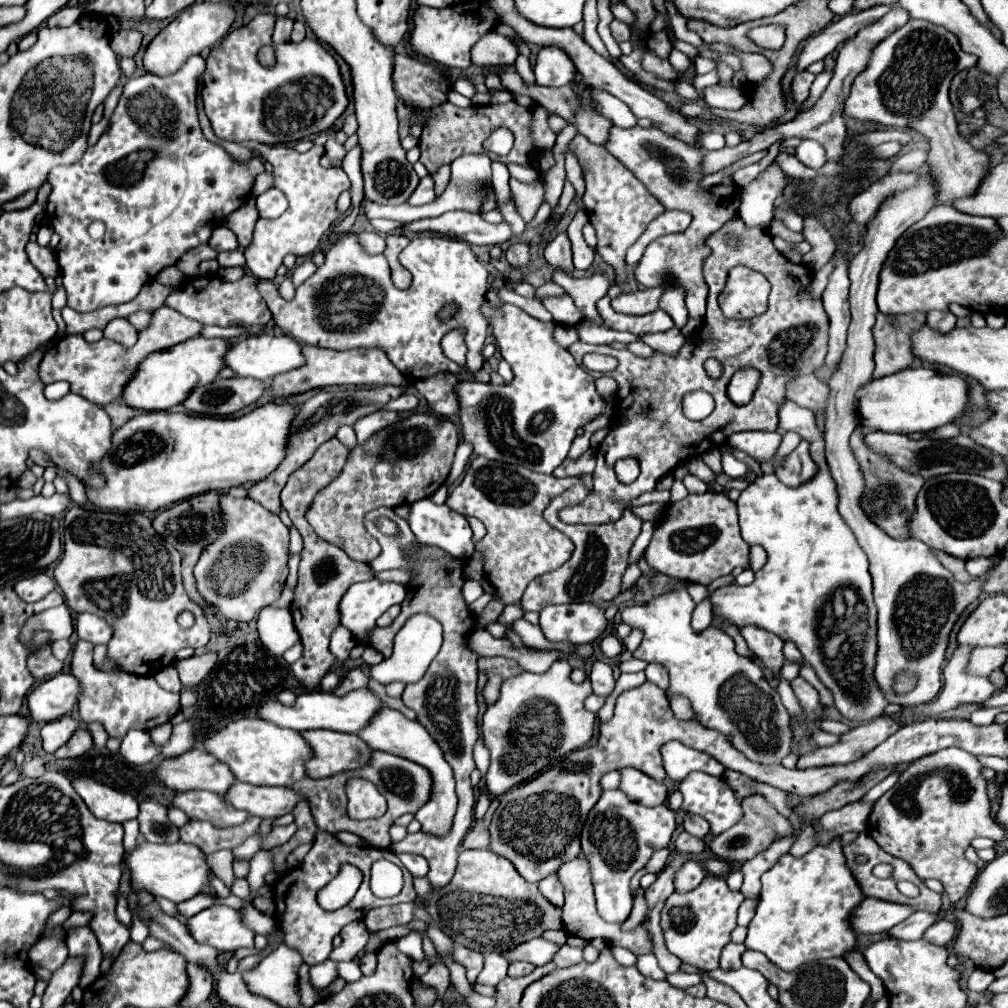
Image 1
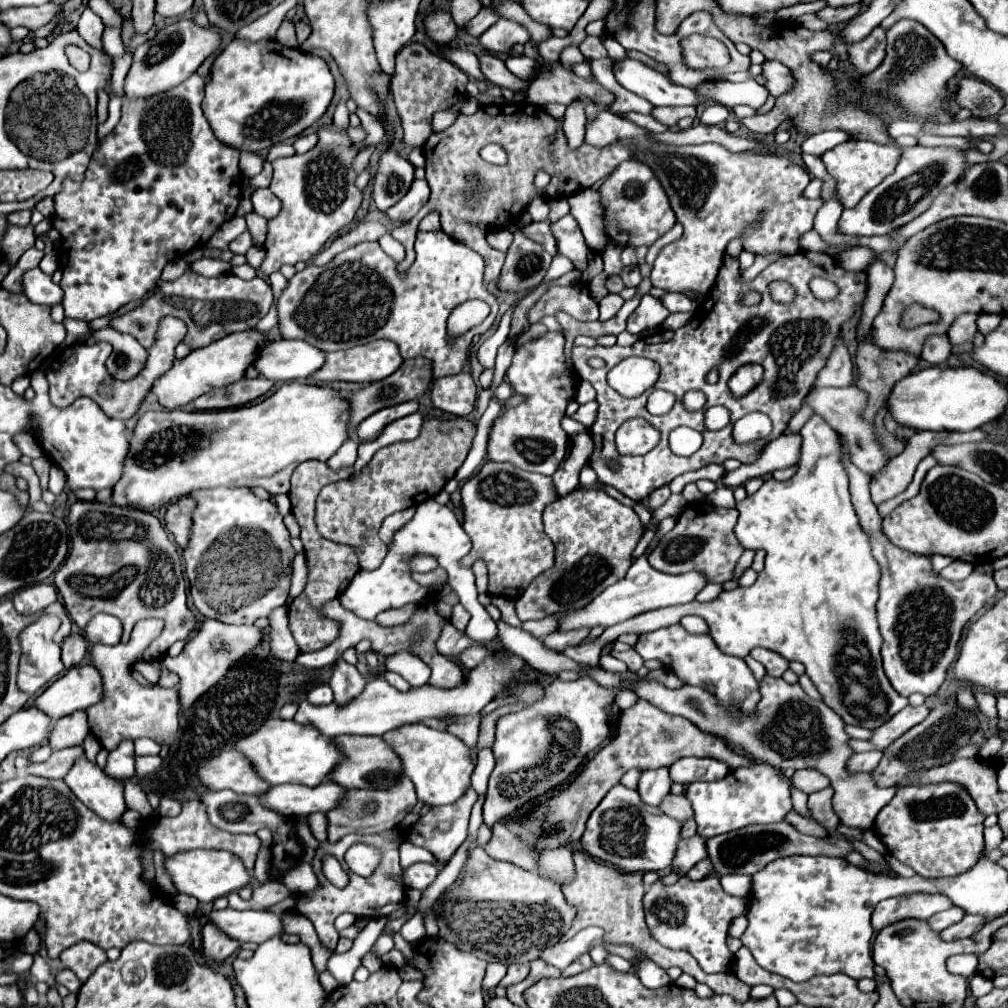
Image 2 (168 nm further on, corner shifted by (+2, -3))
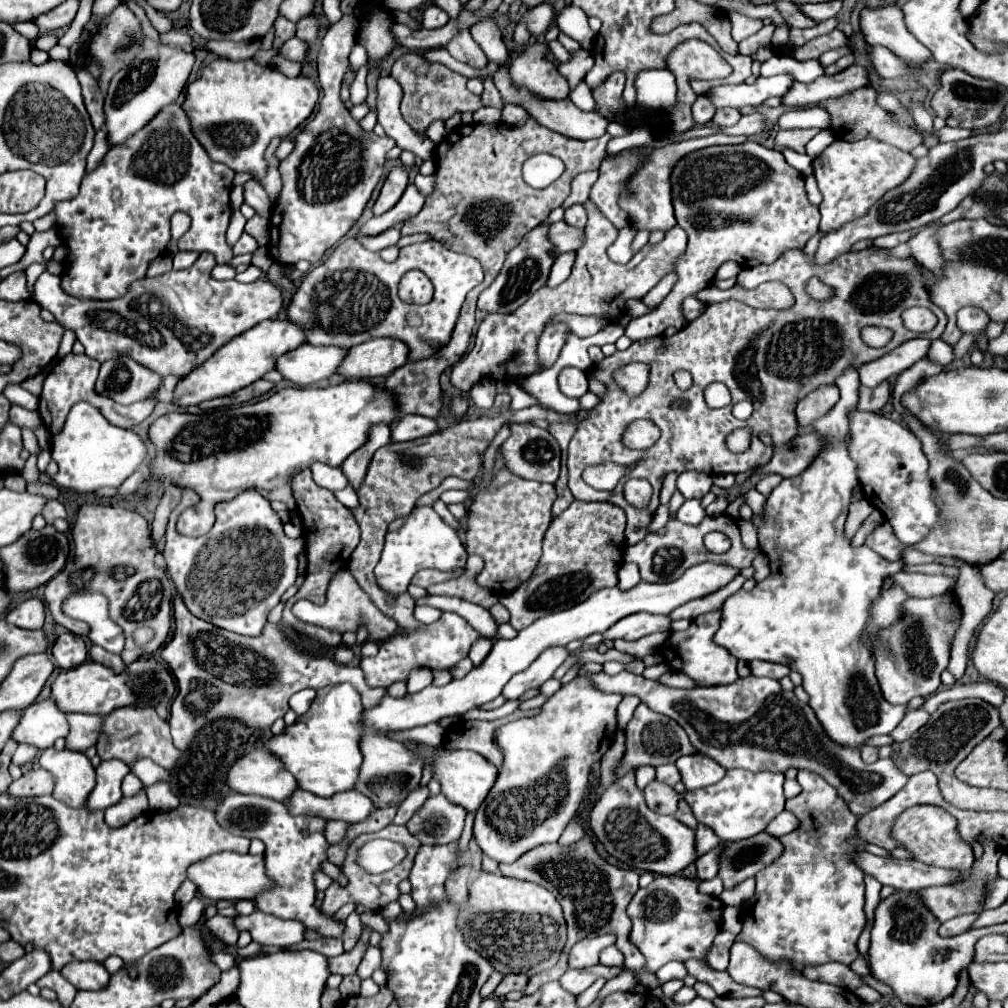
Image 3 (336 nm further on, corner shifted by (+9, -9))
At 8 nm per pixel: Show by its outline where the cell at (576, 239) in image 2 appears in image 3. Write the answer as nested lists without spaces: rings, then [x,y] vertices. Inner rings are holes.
[[[573,205],[565,211],[565,223],[571,225],[571,227],[577,227],[577,229],[583,229],[585,223],[587,223],[587,217],[585,217],[585,209],[583,205]]]

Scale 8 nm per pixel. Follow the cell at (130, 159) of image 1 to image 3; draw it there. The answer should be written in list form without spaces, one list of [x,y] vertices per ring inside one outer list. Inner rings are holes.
[[[175,101],[161,109],[143,129],[121,145],[113,145],[103,161],[83,177],[81,193],[75,199],[61,201],[55,205],[57,227],[61,241],[67,247],[67,257],[63,261],[61,289],[71,297],[113,301],[129,291],[129,285],[137,279],[145,279],[145,273],[157,257],[167,253],[171,243],[169,219],[175,211],[185,211],[191,217],[191,229],[177,241],[179,251],[211,251],[217,263],[227,263],[231,247],[225,243],[225,231],[231,217],[229,191],[233,183],[233,169],[227,165],[211,161],[211,157],[201,149],[201,143],[193,137],[189,115]]]

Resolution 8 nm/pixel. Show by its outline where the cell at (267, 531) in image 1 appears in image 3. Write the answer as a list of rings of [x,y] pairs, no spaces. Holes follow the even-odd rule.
[[[183,491],[181,503],[173,509],[165,533],[165,549],[163,557],[167,561],[169,577],[173,579],[177,591],[181,593],[185,607],[197,615],[203,621],[209,621],[221,629],[255,637],[261,633],[263,625],[267,623],[269,611],[281,601],[281,595],[295,583],[297,579],[297,555],[303,551],[305,543],[303,539],[289,539],[283,533],[283,523],[279,515],[271,509],[269,501],[261,497],[257,491],[245,491],[239,493],[231,501],[223,501],[215,505],[215,527],[203,537],[185,537],[175,529],[177,517],[191,507],[195,501],[199,501],[199,495],[195,491]]]

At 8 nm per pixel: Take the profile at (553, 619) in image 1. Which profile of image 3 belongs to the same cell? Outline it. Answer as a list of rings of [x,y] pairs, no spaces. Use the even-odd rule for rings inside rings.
[[[565,647],[547,649],[537,657],[537,661],[533,661],[533,665],[529,665],[529,669],[513,675],[513,679],[503,689],[503,695],[507,699],[517,699],[531,687],[543,685],[567,657],[569,657],[569,651]]]

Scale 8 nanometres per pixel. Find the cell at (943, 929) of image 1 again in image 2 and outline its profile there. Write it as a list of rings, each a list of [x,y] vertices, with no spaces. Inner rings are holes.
[[[966,915],[960,923],[956,923],[956,925],[948,927],[948,929],[944,929],[944,931],[940,933],[940,937],[942,937],[944,941],[970,937],[974,931],[982,929],[986,923],[988,923],[988,919],[986,919],[986,917],[982,917],[982,915]]]

